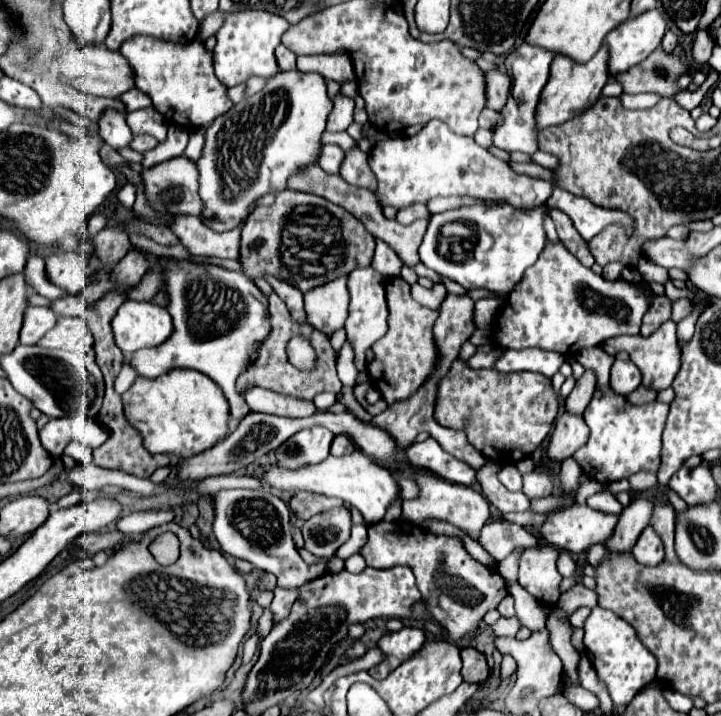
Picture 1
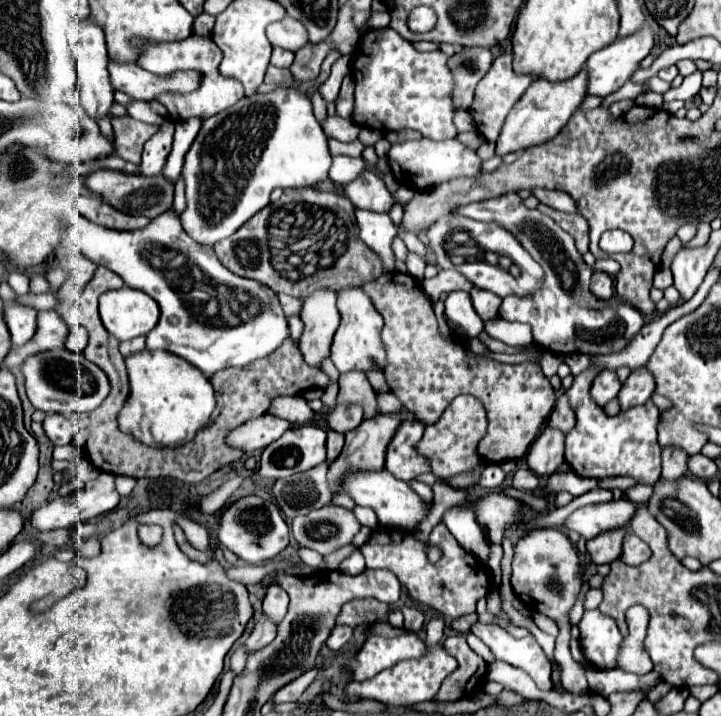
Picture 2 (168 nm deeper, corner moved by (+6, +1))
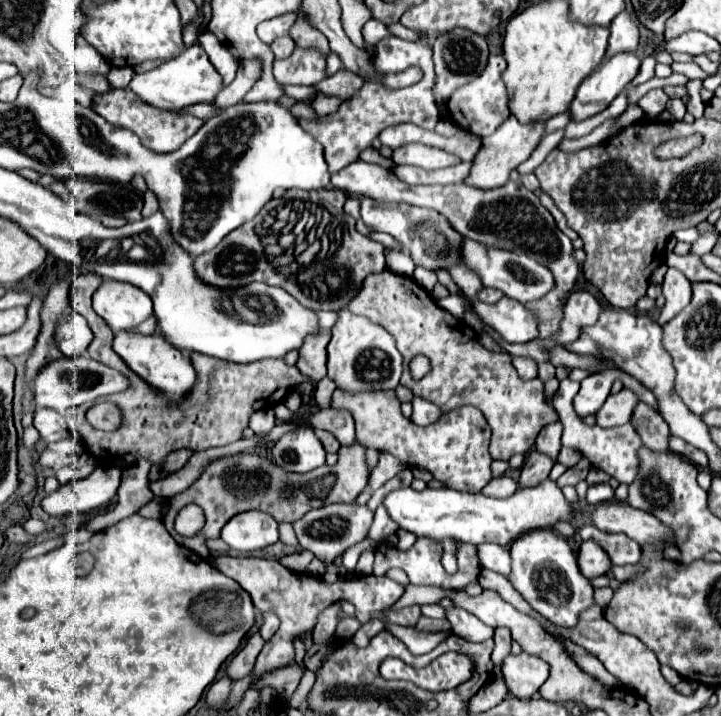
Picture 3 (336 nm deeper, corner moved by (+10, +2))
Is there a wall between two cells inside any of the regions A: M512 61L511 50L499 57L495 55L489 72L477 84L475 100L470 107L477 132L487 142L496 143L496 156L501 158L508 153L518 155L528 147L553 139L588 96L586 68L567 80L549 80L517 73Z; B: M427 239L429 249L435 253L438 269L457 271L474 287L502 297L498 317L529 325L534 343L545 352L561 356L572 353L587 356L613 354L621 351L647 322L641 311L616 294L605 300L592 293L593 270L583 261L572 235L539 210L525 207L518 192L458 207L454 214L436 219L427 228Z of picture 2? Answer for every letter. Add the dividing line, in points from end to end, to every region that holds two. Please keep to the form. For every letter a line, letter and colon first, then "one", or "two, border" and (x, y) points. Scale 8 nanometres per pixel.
A: two, border (534, 78), (510, 109), (496, 138), (496, 142)
B: two, border (454, 214), (498, 222), (519, 241), (542, 270), (541, 283), (534, 291), (502, 298)

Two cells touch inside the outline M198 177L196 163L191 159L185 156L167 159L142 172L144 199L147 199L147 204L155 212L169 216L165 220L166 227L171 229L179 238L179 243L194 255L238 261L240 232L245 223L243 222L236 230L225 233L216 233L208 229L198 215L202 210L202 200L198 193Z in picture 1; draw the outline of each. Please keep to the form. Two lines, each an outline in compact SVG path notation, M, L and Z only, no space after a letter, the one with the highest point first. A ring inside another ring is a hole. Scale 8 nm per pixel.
M185 156L170 158L145 169L141 174L144 199L157 213L168 216L192 214L198 216L202 210L202 200L198 193L198 169L196 163Z
M181 214L165 220L166 227L179 238L179 243L194 255L235 261L239 257L240 232L244 224L234 231L216 233L201 222L199 215Z

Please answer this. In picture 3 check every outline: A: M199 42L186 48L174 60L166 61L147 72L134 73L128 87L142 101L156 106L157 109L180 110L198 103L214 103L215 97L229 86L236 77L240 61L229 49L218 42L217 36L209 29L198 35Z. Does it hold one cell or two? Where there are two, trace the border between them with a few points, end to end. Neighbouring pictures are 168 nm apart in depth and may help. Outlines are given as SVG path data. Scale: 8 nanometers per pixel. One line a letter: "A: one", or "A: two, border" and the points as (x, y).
A: two, border (199, 42), (208, 61), (219, 74), (224, 85)

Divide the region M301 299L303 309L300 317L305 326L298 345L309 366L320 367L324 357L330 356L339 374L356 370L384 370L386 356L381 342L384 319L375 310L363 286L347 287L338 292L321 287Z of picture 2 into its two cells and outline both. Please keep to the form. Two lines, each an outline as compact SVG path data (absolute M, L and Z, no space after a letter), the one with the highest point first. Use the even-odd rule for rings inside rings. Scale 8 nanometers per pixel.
M363 286L343 288L338 291L336 305L341 313L340 325L332 341L330 359L339 374L351 371L364 371L385 367L385 350L381 342L381 330L384 319L375 310L371 298L365 294Z
M321 287L313 294L301 297L303 309L300 317L304 329L299 339L299 349L309 366L320 367L324 357L330 356L333 338L340 325L336 301L338 292Z

